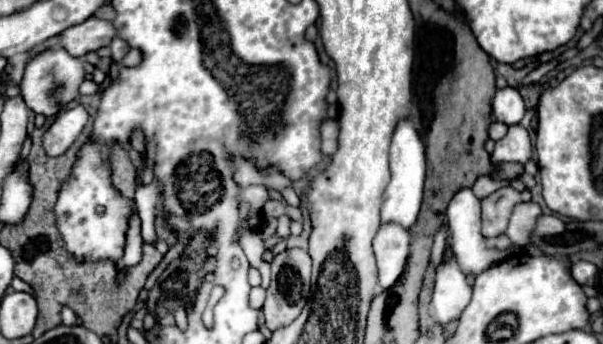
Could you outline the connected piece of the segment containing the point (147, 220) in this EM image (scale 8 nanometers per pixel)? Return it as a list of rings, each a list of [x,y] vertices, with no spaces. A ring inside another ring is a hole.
[[[155,180],[147,186],[139,186],[135,192],[137,214],[141,220],[141,238],[153,246],[157,246],[157,236],[155,236],[155,214],[157,214],[157,200],[159,200],[157,190],[161,190],[161,188]]]

